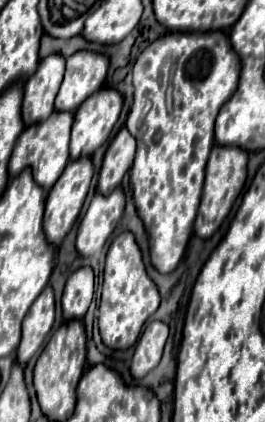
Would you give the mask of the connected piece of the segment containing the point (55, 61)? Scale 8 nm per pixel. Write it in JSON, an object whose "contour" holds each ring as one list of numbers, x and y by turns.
{"contour":[[60,53,44,57,34,75,24,85,22,119,26,125,46,119,54,111,54,97,64,77,64,57]]}

